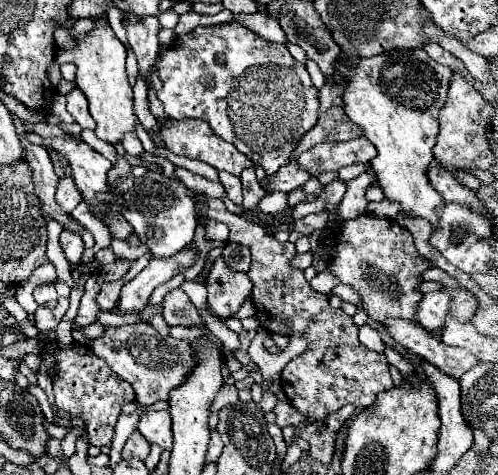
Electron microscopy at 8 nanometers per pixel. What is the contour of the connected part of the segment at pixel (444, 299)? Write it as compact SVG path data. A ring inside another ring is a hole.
M443 286L440 291L426 293L416 307L416 321L426 331L436 331L444 327L446 313L452 313L456 319L472 319L476 313L476 299L468 291L456 291Z

